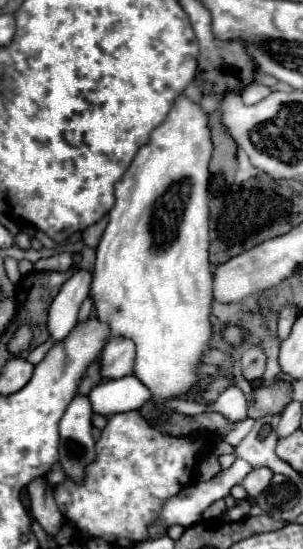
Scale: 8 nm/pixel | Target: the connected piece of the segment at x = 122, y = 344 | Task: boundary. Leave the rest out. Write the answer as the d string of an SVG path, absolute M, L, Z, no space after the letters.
M110 338L100 356L100 374L104 380L118 380L130 374L134 362L134 344L126 338Z

